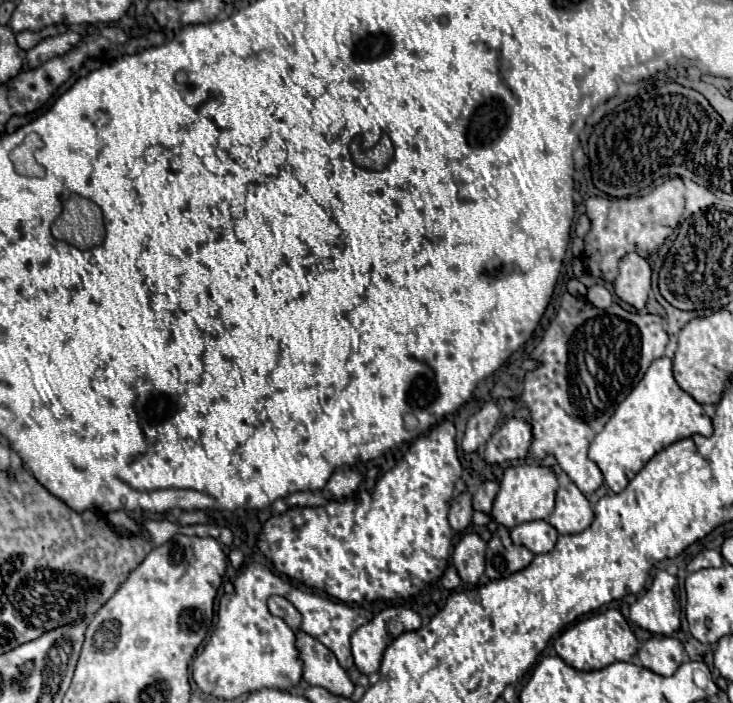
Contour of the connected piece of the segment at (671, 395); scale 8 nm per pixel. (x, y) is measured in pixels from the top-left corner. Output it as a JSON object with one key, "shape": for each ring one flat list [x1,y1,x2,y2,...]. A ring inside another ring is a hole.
{"shape":[[664,356,650,364,638,386,616,408,604,430,592,440,588,458,598,464,604,474,604,482,612,488,612,492,622,492,628,486,628,480,632,480,652,456,694,434,710,436,712,422,704,414,704,408,676,384,672,376,672,360]]}

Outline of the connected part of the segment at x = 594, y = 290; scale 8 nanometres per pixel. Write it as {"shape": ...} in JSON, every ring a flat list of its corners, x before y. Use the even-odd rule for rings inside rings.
{"shape":[[592,286,592,288,588,288,586,300,592,306,596,306,596,308,608,308,612,304,612,296,610,296,610,292,604,286]]}

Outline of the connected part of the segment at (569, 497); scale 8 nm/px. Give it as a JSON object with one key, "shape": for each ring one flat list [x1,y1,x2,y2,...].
{"shape":[[576,484,556,492,556,508,548,522,558,530,558,534,580,534,586,526,590,526,592,518,592,506]]}

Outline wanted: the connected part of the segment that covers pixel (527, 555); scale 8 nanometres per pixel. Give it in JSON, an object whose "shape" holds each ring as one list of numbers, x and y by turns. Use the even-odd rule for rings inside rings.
{"shape":[[498,526,496,536,488,542,486,550,486,578,498,580,524,570,534,560,534,554,524,546,514,546,510,532,504,526]]}

